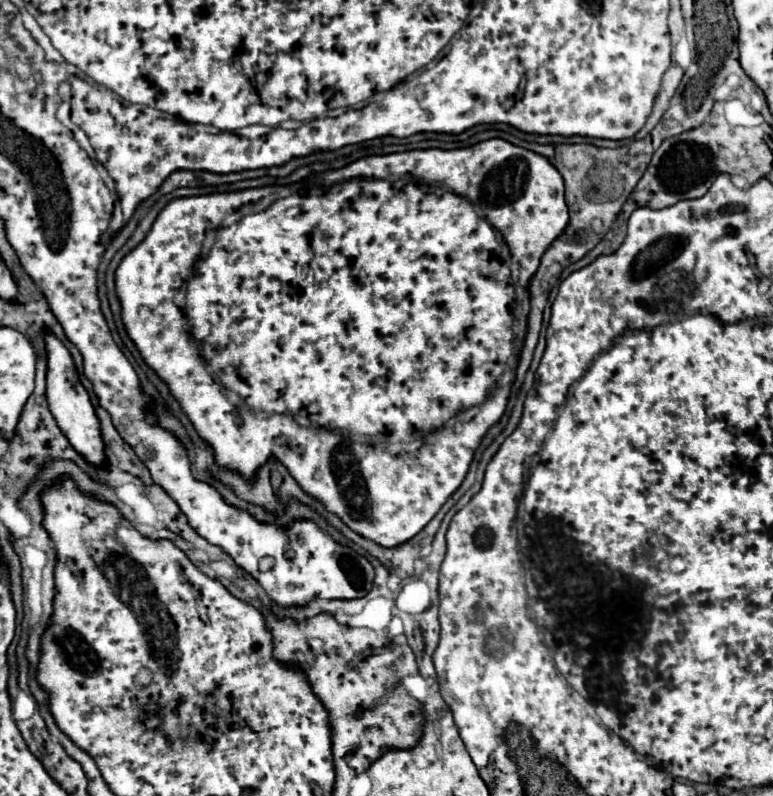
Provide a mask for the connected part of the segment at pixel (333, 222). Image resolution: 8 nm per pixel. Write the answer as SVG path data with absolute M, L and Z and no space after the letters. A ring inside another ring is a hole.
M493 138L493 140L485 140L485 142L479 142L479 144L475 144L475 146L469 146L469 148L459 148L459 150L437 150L437 148L431 148L431 150L411 150L411 152L399 152L399 154L389 154L389 156L367 156L367 158L361 158L361 160L357 160L357 162L353 162L353 164L349 164L349 166L345 166L345 168L341 168L341 170L335 170L335 172L331 172L331 174L335 174L335 176L337 176L337 178L339 178L339 180L349 180L349 182L343 182L343 184L335 184L335 186L331 186L331 188L323 188L323 190L319 190L319 192L317 192L317 194L293 194L293 196L289 196L289 198L279 198L279 200L275 200L275 202L273 202L273 204L271 204L271 206L269 206L269 208L267 208L267 210L263 210L263 212L257 212L257 214L251 214L251 216L245 216L245 218L243 218L243 220L239 220L239 222L237 222L237 224L239 224L239 226L235 226L235 228L221 228L221 224L223 224L223 220L225 220L225 216L227 216L227 214L231 214L231 212L235 212L235 210L237 210L237 208L241 208L241 206L243 206L243 204L249 204L249 202L259 202L259 200L263 200L263 198L267 198L267 196L269 196L269 194L275 194L275 196L287 196L287 194L285 194L285 188L279 188L279 186L267 186L267 188L253 188L253 190L241 190L241 192L225 192L225 194L209 194L209 196L191 196L191 197L181 197L181 198L177 198L177 200L173 200L173 202L169 202L169 204L167 204L167 206L165 206L165 208L163 208L163 210L161 210L161 214L159 214L159 216L157 216L157 220L155 220L155 224L153 224L153 228L151 228L151 232L149 232L149 234L147 234L147 238L145 238L145 240L143 240L143 242L141 242L141 244L139 244L139 246L137 246L137 248L135 248L135 250L133 250L133 252L129 252L129 254L127 254L127 256L125 256L125 258L123 258L123 260L121 260L121 264L119 264L119 268L117 268L117 272L115 272L115 284L117 284L117 296L119 296L119 300L121 300L121 314L123 314L123 322L125 322L125 328L127 328L127 334L129 334L129 336L131 336L131 340L133 340L133 342L135 342L135 346L137 346L137 348L139 348L139 352L141 352L141 356L143 356L143 360L145 360L145 362L147 362L147 364L149 364L149 366L151 366L151 368L153 368L153 370L155 370L155 372L157 372L157 374L159 374L159 376L161 376L161 378L163 378L163 380L165 380L165 382L167 382L167 386L169 386L169 390L171 390L171 394L173 394L173 396L175 396L175 398L177 398L177 402L179 402L179 404L181 404L181 408L183 408L183 412L185 412L185 414L187 414L187 418L189 418L189 420L191 420L191 422L193 422L193 426L195 426L195 430L197 430L197 432L199 432L199 436L201 436L201 438L203 438L203 440L205 440L205 442L207 442L207 444L209 444L209 446L211 446L211 448L213 448L213 450L215 450L215 460L217 460L217 462L219 462L219 464L221 464L221 466L225 466L225 468L231 468L231 470L233 470L233 472L237 472L237 474L241 474L241 476L243 476L243 478L245 478L245 480L251 480L251 478L253 478L253 476L255 476L255 470L257 470L257 468L259 468L259 466L261 466L261 464L265 464L265 462L267 462L267 460L269 460L269 456L275 456L275 458L279 458L279 460L281 460L281 462L283 462L283 464L285 464L285 466L287 466L287 468L289 468L289 470L291 470L291 474L293 474L293 476L295 476L295 480L297 480L297 482L299 482L299 486L301 486L301 488L303 488L303 490L305 490L305 492L309 492L309 494L311 494L311 496L315 496L315 498L317 498L317 500L321 500L321 502L323 502L323 504L325 504L325 506L327 506L327 510L329 510L329 512L335 512L335 514L337 514L337 516L339 516L339 518L343 518L343 522L345 522L345 524L347 524L347 526L349 526L349 528L351 528L351 530L355 530L355 532L359 532L359 534L361 534L361 536L365 536L365 538L369 538L369 540L373 540L373 542L377 542L377 544L381 544L381 546L387 546L387 548L393 548L393 546L397 546L397 544L403 544L403 542L407 542L407 540L409 540L409 538L413 538L413 536L415 536L415 534L417 534L417 532L419 532L419 530L421 530L421 528L423 528L423 526L425 526L425 524L427 524L427 522L429 522L429 520L431 520L431 518L433 518L433 516L435 516L435 514L437 514L437 510L439 510L439 508L441 508L441 506L443 506L443 504L445 504L445 502L447 502L447 498L449 498L449 496L451 496L451 494L453 494L453 492L455 492L455 490L457 490L457 488L459 488L459 486L461 486L461 482L463 482L463 478L465 478L465 474L467 474L467 468L469 468L469 464L471 464L471 460L473 460L473 452L475 452L475 448L477 448L477 446L479 446L479 445L480 445L480 443L481 443L481 438L483 438L483 436L485 436L485 432L487 432L487 430L489 430L489 426L493 426L493 424L495 424L495 422L497 422L497 420L499 420L499 418L501 418L501 416L503 416L503 412L505 412L505 406L507 406L507 402L499 402L499 400L495 400L495 398L493 398L493 400L491 400L491 402L485 402L485 398L487 398L487 396L489 396L489 392L491 392L491 390L493 390L493 388L495 388L495 384L497 384L497 378L499 378L499 376L501 376L501 374L503 374L503 370L505 370L505 364L507 364L507 360L509 360L509 356L511 356L511 352L513 352L513 332L511 332L511 328L513 328L513 314L511 314L511 308L513 308L513 304L515 304L515 296L517 296L517 294L515 294L515 282L513 282L513 280L511 280L511 270L509 270L509 266L507 266L507 264L505 264L505 260L503 260L503 246L501 246L501 244L499 244L499 240L503 240L503 242L505 242L505 246L507 246L507 248L505 248L505 250L509 250L509 252L511 252L511 260L513 260L513 262L515 262L515 264L519 264L519 278L517 278L517 284L521 284L521 286L525 286L525 284L527 284L527 280L529 280L529 278L531 278L531 276L533 276L533 274L535 274L535 272L537 272L537 268L539 268L539 260L541 260L541 254L543 254L543 252L545 252L545 246L549 246L549 242L553 242L553 238L557 238L557 236L559 236L559 234L561 234L561 232L563 232L563 230L565 230L565 226L567 226L567 224L569 224L569 212L567 212L567 204L565 204L565 188L563 188L563 182L561 182L561 174L557 174L557 170L553 170L553 166L549 166L549 162L545 162L545 158L541 158L541 156L539 156L539 154L535 154L535 152L531 152L531 150L525 150L525 148L519 148L519 146L513 146L513 144L509 144L509 142L505 142L505 140L501 140L501 138ZM217 224L219 224L219 228L221 228L221 230L219 230L219 232L217 232L217 238L215 238L215 244L213 244L213 248L211 248L211 252L209 252L209 256L207 256L207 258L205 258L205 260L201 260L201 254L203 254L203 242L205 242L205 238L207 238L207 232L209 232L209 230L213 230L213 226L217 226ZM325 234L337 234L337 236L341 236L341 238L343 238L343 240L337 240L337 242L331 242L331 244L325 244L325 240L323 240L323 236L325 236ZM187 278L189 278L189 282L187 282L187 316L189 316L189 324L191 324L191 330L187 330L187 324L185 324L185 316L183 316L183 310L181 310L181 308L179 308L179 306L177 306L177 304L175 304L175 302L173 302L173 296L175 296L175 294L177 294L177 290L179 290L179 288L181 288L181 284L183 284L183 282L185 282L185 280L187 280ZM215 374L217 374L217 376L219 376L219 378L221 378L221 384L219 384L219 382L217 382L217 380L215 380L215 378L213 378L213 376L215 376ZM233 394L237 394L237 398L239 398L239 404L237 404L237 402L235 402L235 400L233 400ZM473 404L479 404L479 406L481 406L481 408L479 408L479 412L477 412L477 416L473 416L473 420L469 420L469 422L455 422L455 424L453 424L453 428L451 428L451 426L445 426L445 422L447 422L447 420L449 420L449 418L453 418L453 416L457 416L457 414L459 414L459 412L461 412L461 410L463 410L463 408L469 408L469 406L473 406ZM295 412L299 412L299 414L307 414L307 416L309 416L309 418L311 418L311 424L313 424L313 426L299 426L299 424L297 424L297 422L295 422L295 420L293 420L293 418L289 418L289 416L293 416L293 414L295 414ZM423 432L429 432L429 434L427 434L427 436L425 436L425 438L423 438L423 446L421 446L421 448L419 448L419 450L415 450L415 452L411 452L411 454L407 454L407 452L403 452L403 454L391 454L391 452L389 452L389 450L387 450L387 448L385 448L385 446L381 446L381 444L373 444L373 442L369 442L369 440L367 440L367 438L365 438L365 436L363 436L363 434L385 434L385 440L389 440L389 442L409 442L409 440L411 440L411 438L413 438L413 436L419 436L419 434L423 434Z

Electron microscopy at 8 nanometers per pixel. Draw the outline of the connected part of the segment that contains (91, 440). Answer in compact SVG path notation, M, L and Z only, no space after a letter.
M45 330L45 350L47 350L47 402L49 410L59 424L61 432L67 436L71 446L83 454L89 462L95 466L105 466L105 454L103 454L103 442L101 442L101 430L99 430L99 420L95 416L95 408L89 400L87 390L79 382L79 374L75 370L73 358L65 344L51 332Z

